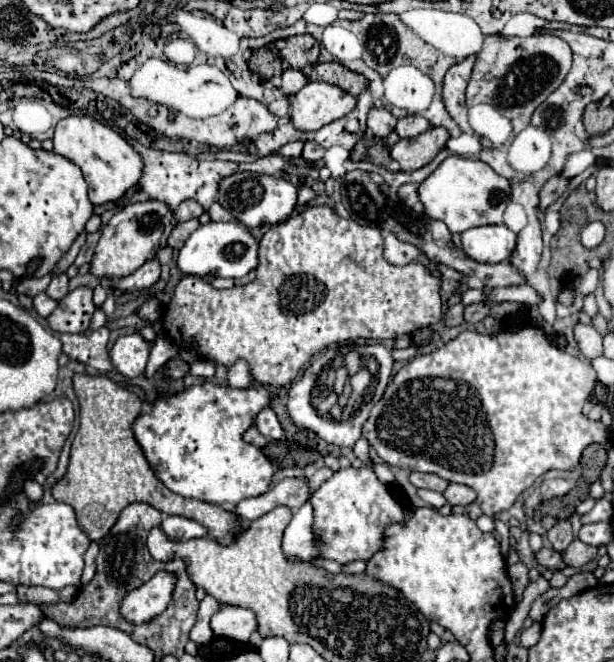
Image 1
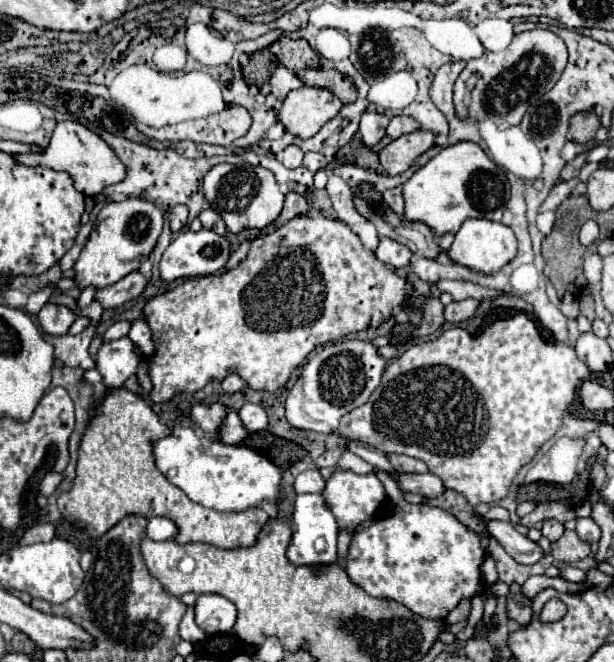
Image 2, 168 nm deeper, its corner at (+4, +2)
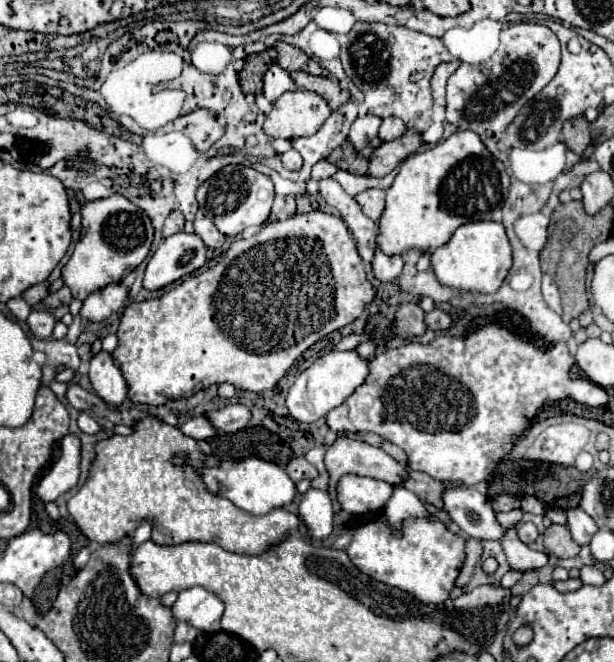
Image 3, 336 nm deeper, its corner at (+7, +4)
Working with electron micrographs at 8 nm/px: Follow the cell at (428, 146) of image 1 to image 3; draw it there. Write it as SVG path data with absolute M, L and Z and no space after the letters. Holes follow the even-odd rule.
M406 131L402 137L382 143L378 149L374 149L370 157L368 175L372 177L388 175L398 163L402 163L412 153L416 153L420 147L422 147L422 135L414 131Z

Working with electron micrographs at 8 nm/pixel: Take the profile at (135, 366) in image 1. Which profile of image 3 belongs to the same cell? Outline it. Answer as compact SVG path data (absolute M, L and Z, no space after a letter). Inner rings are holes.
M98 351L90 359L88 371L90 383L98 397L108 405L120 405L126 397L126 381L122 377L120 367L114 363L112 355L106 351Z

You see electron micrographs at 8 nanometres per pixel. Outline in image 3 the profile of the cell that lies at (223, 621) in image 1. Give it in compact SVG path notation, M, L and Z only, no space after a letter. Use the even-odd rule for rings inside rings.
M192 587L180 591L176 603L172 605L172 613L178 621L186 621L200 631L208 631L222 619L224 605L220 597L214 597L214 593L210 593L208 589Z

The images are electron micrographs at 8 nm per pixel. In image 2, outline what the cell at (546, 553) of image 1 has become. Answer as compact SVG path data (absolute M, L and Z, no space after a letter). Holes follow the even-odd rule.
M491 519L491 521L483 521L487 533L499 541L499 545L519 563L523 565L531 565L531 563L537 563L541 557L543 557L543 549L533 543L531 539L527 539L525 535L517 533L513 529L513 525L509 521L497 521L497 519Z

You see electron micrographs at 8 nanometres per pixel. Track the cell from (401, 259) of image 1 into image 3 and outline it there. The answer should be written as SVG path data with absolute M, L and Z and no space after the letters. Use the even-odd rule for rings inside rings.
M376 249L376 255L374 255L374 261L372 261L372 267L374 267L374 275L376 279L380 281L392 281L400 275L402 267L404 267L404 261L400 255L386 255L382 253L380 249Z

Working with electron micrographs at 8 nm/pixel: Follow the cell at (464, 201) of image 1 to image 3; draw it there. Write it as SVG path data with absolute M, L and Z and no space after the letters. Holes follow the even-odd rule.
M458 131L402 163L392 187L386 191L378 249L388 255L400 255L408 247L436 249L450 239L456 227L492 219L492 211L508 199L508 187L510 179L502 161L490 155L474 131Z

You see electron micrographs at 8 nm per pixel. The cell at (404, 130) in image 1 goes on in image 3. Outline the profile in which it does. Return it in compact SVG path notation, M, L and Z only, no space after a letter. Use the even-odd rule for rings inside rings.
M388 117L380 125L380 139L382 141L392 141L404 133L406 133L406 123L398 117Z

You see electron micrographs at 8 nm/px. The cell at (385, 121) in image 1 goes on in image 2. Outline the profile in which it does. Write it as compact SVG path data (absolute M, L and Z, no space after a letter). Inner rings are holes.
M367 111L361 117L359 123L359 135L365 147L373 147L375 143L379 143L385 137L385 129L389 125L389 117L377 113L377 111Z

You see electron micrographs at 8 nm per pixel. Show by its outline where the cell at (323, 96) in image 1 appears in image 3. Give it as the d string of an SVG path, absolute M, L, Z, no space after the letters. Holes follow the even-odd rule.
M288 91L274 103L264 121L264 131L274 139L310 137L324 125L330 113L330 107L318 93Z

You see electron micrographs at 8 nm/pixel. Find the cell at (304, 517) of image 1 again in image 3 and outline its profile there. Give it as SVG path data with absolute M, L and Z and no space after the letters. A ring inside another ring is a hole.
M308 489L306 495L302 495L302 501L298 505L298 517L308 529L308 535L314 541L324 541L332 533L332 499L328 491L322 489Z

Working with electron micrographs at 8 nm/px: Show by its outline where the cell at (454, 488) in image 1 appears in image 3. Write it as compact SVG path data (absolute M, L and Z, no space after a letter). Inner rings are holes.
M340 437L336 443L328 445L326 447L326 457L324 457L324 465L330 473L330 497L334 501L334 511L338 513L340 511L340 505L336 501L336 483L342 475L348 475L348 473L356 473L356 475L366 475L366 477L372 477L372 479L380 479L380 481L386 481L390 485L402 485L406 479L408 479L408 473L406 473L406 467L398 461L394 461L388 453L384 453L382 449L378 447L372 447L368 443L364 443L362 439L348 439L348 437Z

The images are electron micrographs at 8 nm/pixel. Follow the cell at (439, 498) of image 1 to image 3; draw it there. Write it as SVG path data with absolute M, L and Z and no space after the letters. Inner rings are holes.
M330 351L318 357L308 369L304 369L296 377L294 385L286 395L286 407L296 421L314 423L320 417L326 417L330 409L342 405L342 401L346 401L346 397L350 397L350 393L354 393L354 389L358 389L368 375L370 375L368 359L360 357L356 351Z

